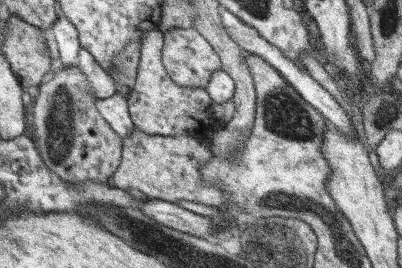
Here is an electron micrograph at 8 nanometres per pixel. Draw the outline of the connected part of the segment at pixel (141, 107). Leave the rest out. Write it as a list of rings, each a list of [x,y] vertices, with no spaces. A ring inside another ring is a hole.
[[[149,30],[143,34],[143,39],[138,43],[139,68],[136,71],[135,83],[130,87],[130,91],[125,95],[128,106],[128,116],[136,130],[160,136],[190,136],[204,145],[210,144],[210,124],[211,115],[213,128],[216,130],[221,123],[218,123],[212,116],[212,111],[216,104],[209,100],[208,92],[203,88],[190,88],[176,86],[168,77],[160,60],[160,48],[162,46],[163,34],[158,30]],[[204,116],[204,128],[200,128],[195,134],[197,122]]]

